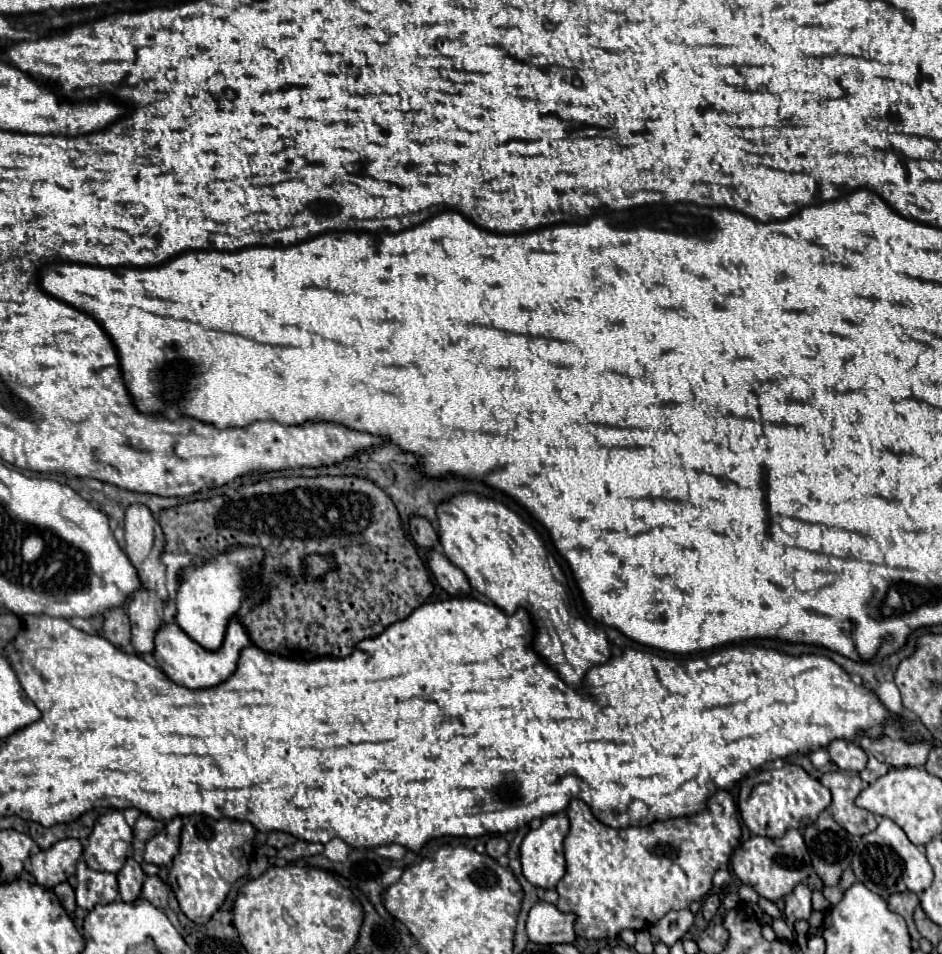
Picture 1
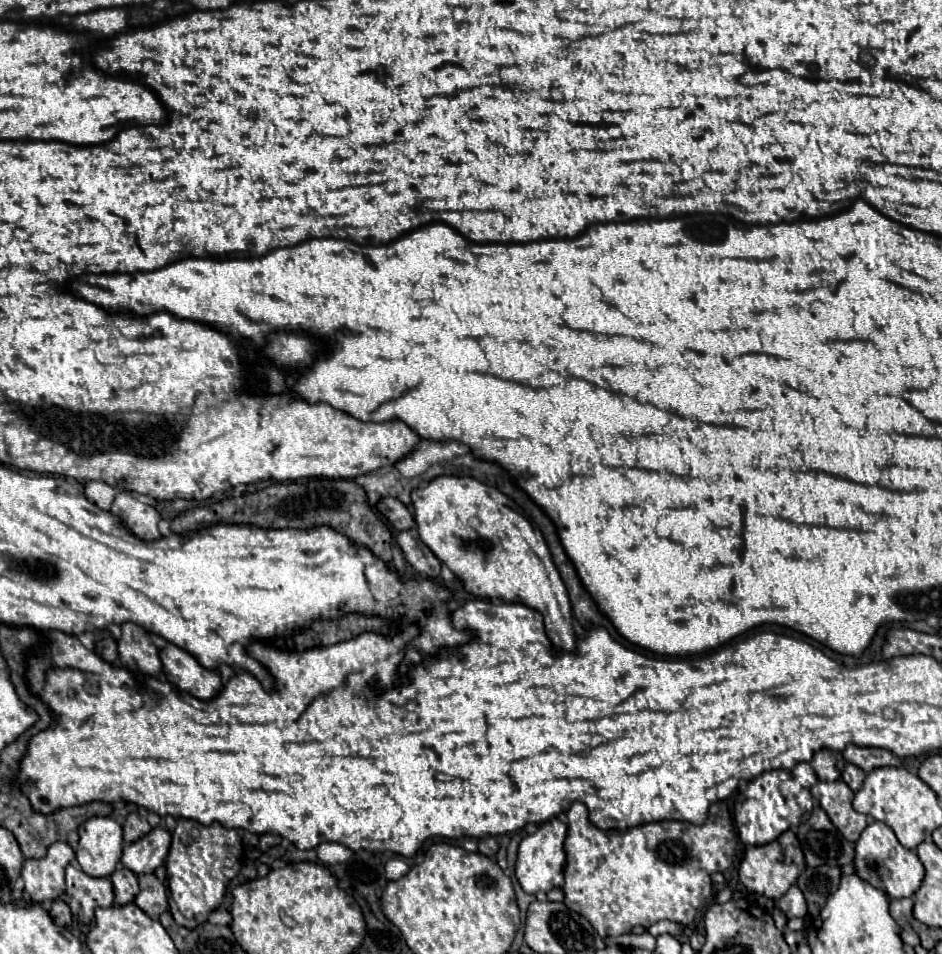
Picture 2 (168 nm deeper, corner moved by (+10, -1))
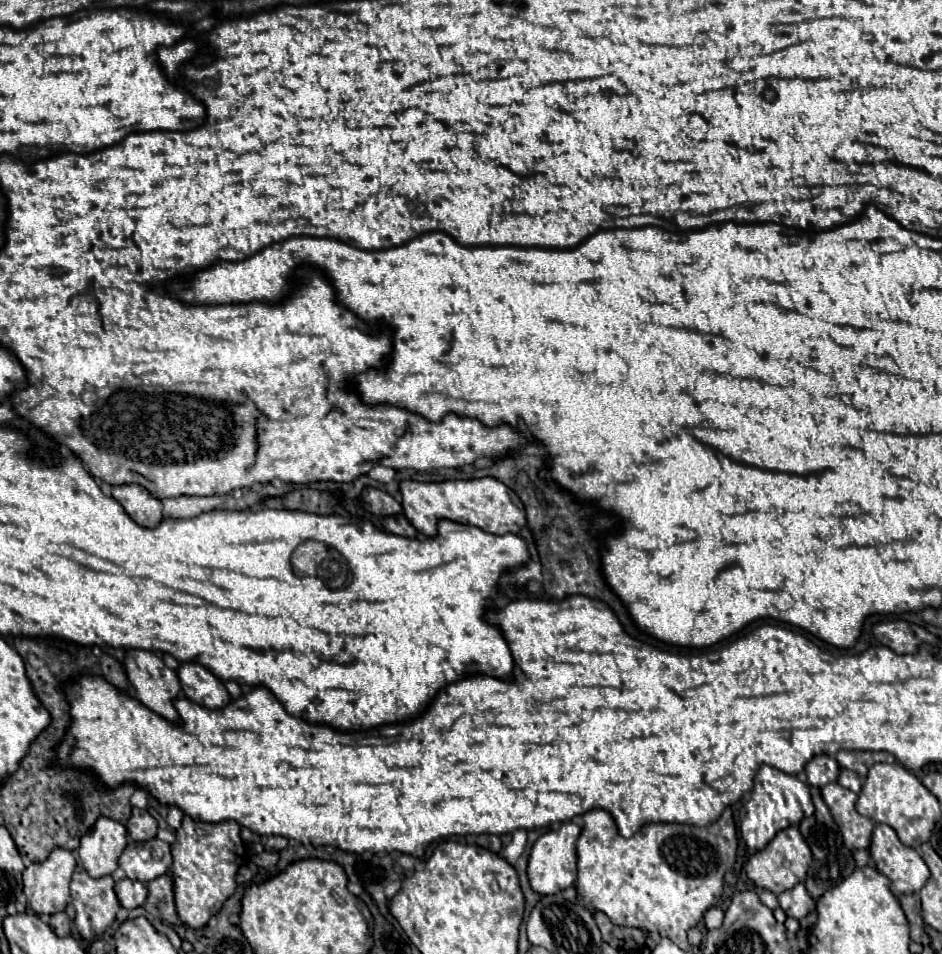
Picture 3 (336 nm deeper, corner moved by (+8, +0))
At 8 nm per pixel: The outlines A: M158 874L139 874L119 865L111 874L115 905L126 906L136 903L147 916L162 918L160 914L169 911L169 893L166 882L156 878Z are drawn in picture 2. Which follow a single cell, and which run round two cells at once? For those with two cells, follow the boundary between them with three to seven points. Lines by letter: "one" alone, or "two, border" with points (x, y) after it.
A: two, border (137, 875), (139, 892), (134, 899), (135, 902)

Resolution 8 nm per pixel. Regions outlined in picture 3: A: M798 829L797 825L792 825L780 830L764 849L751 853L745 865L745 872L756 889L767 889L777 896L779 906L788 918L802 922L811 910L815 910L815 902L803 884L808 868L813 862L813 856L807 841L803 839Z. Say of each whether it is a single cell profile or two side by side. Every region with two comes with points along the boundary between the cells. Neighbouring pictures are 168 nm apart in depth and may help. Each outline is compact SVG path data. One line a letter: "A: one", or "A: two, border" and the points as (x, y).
A: two, border (802, 883), (798, 882), (788, 890), (784, 890), (776, 895)

